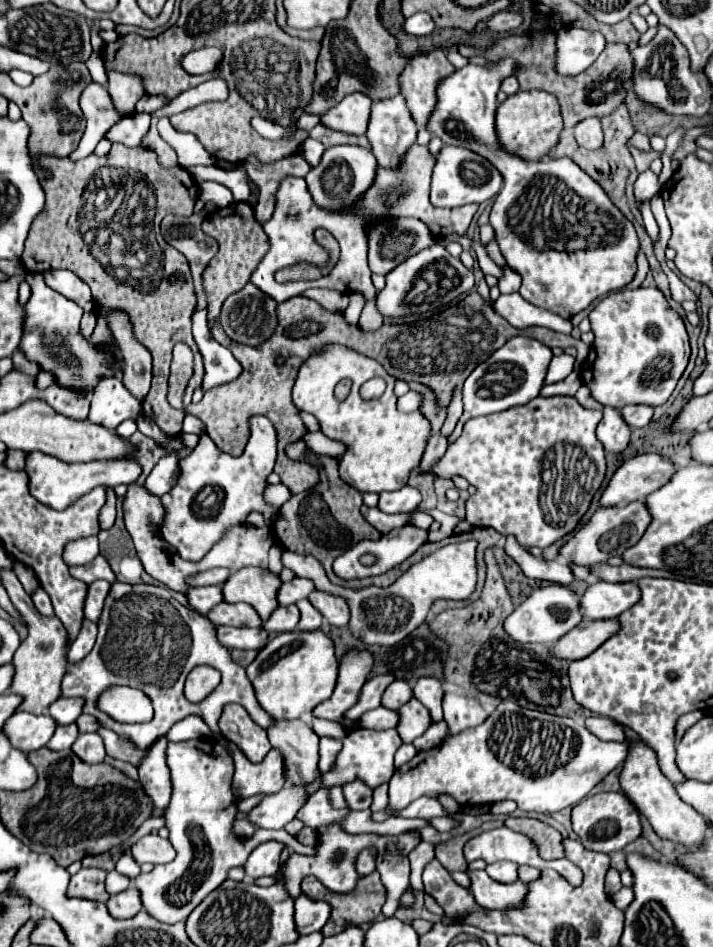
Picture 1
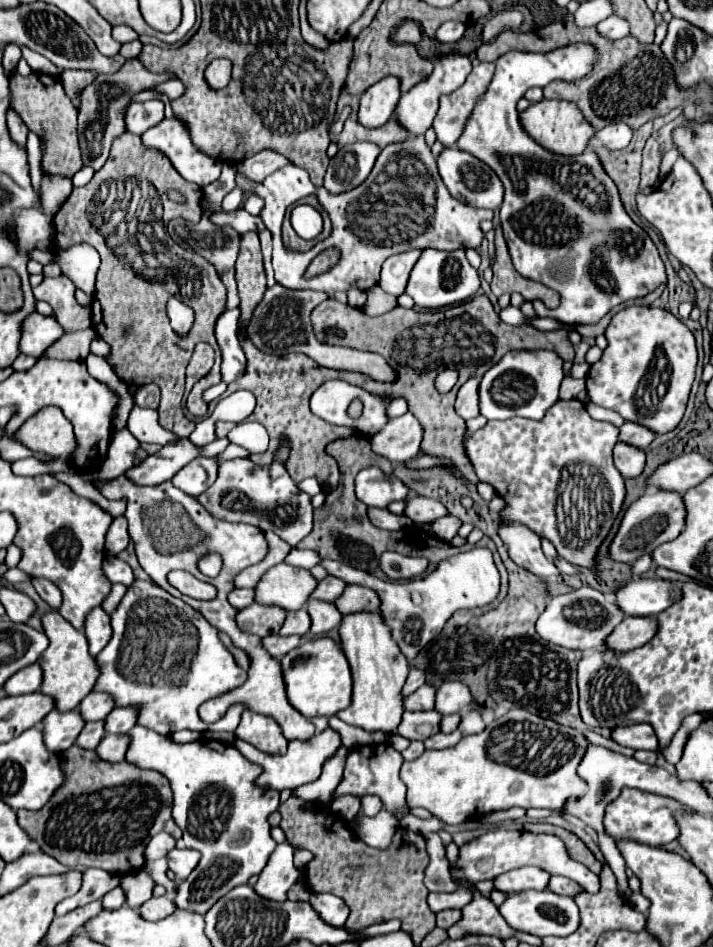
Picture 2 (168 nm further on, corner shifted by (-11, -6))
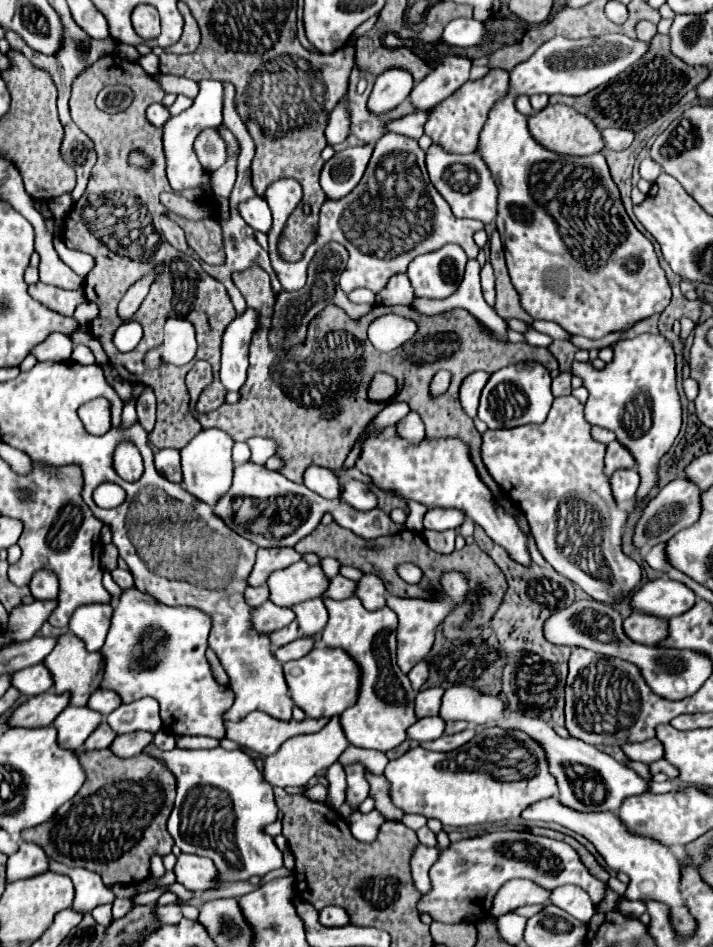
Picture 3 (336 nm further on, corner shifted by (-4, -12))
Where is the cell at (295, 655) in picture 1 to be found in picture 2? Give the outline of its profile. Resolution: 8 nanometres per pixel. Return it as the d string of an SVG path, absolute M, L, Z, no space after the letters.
M317 638L291 650L283 660L283 678L289 702L305 716L333 716L351 704L351 668L341 646L331 638Z

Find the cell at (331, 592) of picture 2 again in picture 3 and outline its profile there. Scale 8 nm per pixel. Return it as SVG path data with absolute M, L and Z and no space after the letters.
M334 576L326 588L326 592L322 594L322 598L332 598L332 600L344 600L350 598L354 594L356 582L344 578L344 576Z

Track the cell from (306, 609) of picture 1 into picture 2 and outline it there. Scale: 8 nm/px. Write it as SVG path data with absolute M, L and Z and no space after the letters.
M307 600L307 612L311 616L311 632L323 634L339 626L341 614L335 604L331 602L319 602L319 600Z

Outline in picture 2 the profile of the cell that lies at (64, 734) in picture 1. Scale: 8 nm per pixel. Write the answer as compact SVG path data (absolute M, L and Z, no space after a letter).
M97 720L97 722L87 722L87 726L83 728L83 732L77 738L77 746L93 750L97 748L97 744L103 740L105 736L105 720Z

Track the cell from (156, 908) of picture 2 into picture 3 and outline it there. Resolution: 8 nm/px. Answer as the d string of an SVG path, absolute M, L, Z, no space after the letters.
M168 904L168 906L156 906L156 920L162 924L176 924L182 920L182 912L178 904Z

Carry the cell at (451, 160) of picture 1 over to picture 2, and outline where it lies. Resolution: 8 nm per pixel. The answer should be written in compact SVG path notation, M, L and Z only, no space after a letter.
M451 146L451 148L441 150L441 154L437 156L437 166L439 166L439 174L441 174L447 190L455 198L459 198L471 206L477 206L477 208L495 210L501 206L501 202L503 202L501 180L485 162L479 162L475 156Z

